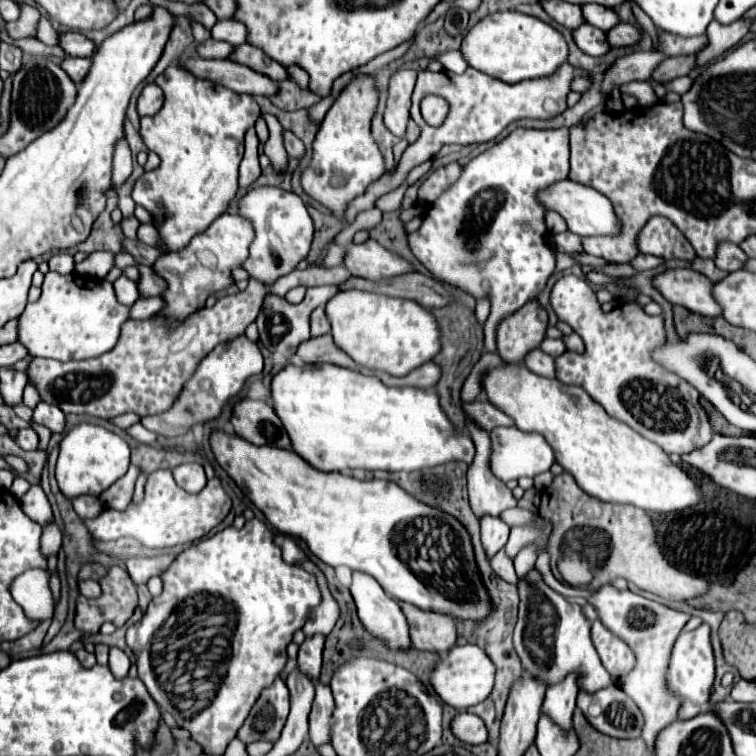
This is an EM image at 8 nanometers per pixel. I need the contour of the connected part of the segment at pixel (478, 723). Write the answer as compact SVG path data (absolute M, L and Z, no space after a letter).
M462 713L452 721L452 731L454 735L470 745L480 745L488 741L488 729L484 721L478 715L472 713Z

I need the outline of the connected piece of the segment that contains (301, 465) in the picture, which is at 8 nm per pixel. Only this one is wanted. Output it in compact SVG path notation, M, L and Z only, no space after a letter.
M214 433L212 451L226 473L246 489L272 527L300 537L330 567L346 565L372 575L394 599L454 619L482 621L494 613L484 587L470 533L452 515L426 505L392 481L360 481L314 469L294 451L248 445L240 437Z

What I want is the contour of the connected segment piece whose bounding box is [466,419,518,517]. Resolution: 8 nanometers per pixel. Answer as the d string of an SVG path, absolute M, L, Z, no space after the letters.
M466 419L466 429L476 445L476 457L468 467L468 493L472 511L482 515L500 515L506 509L518 505L512 491L490 471L490 455L492 441L486 429L482 429L476 421Z

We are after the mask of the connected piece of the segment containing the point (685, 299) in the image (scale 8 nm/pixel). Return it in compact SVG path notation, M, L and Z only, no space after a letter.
M670 269L654 279L658 291L672 303L702 317L720 317L722 307L714 299L714 283L694 269Z

